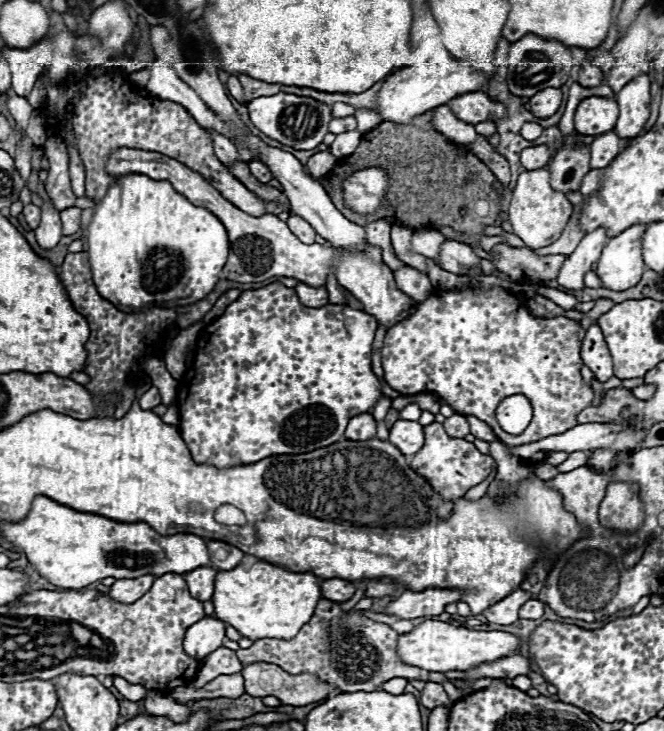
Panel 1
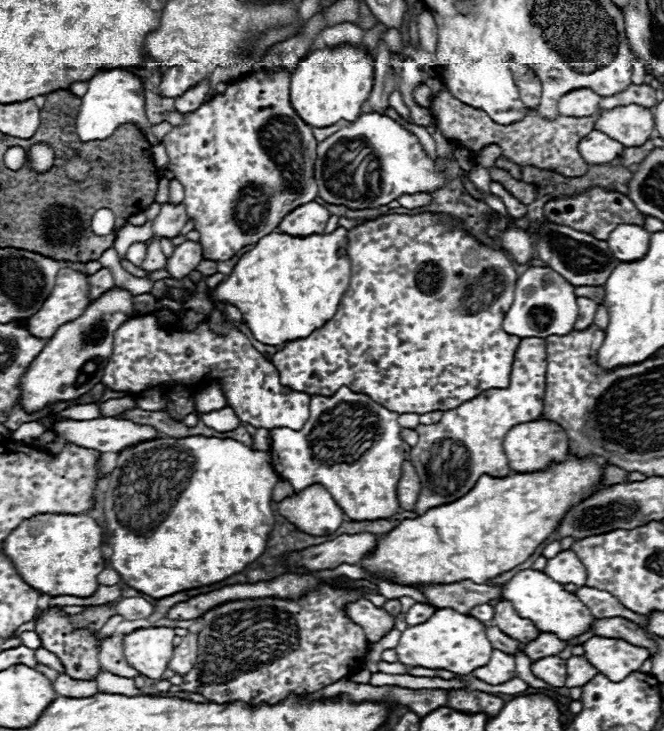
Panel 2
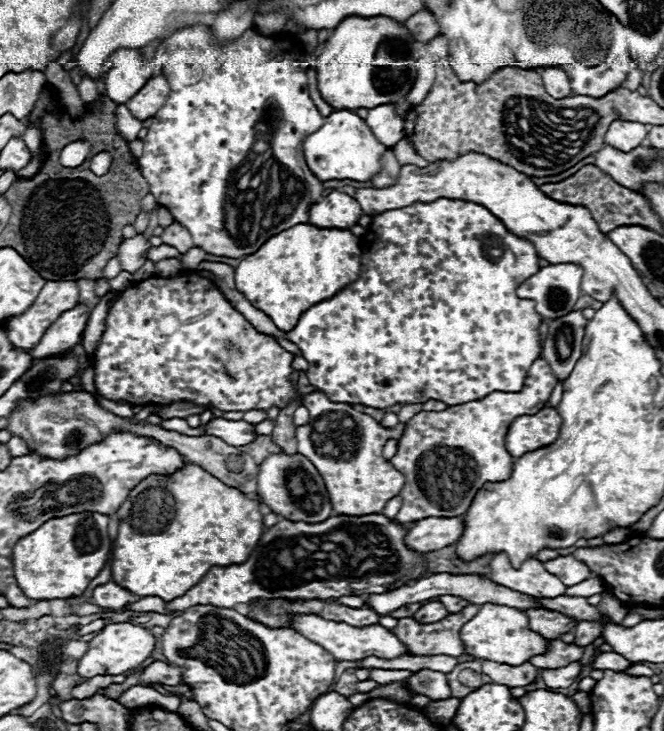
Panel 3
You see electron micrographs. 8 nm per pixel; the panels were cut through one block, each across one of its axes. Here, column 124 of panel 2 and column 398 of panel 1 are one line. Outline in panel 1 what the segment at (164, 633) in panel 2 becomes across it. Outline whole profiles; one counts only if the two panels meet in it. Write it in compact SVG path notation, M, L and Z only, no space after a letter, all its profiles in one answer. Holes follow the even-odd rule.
M426 620L408 634L398 636L398 656L404 664L418 666L430 672L448 672L448 670L468 670L482 662L492 662L504 656L510 656L522 644L520 638L508 632L482 632L470 630L464 626L452 626L440 620Z

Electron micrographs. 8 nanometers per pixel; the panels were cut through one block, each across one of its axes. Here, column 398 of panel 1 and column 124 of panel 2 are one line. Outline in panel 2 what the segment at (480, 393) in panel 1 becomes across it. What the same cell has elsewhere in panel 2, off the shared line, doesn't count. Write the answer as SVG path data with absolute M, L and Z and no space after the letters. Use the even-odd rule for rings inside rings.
M146 314L126 320L122 328L114 332L114 350L102 378L106 388L140 394L154 386L194 386L202 380L216 380L236 416L256 428L300 430L310 416L310 394L282 386L276 366L232 324L224 336L212 332L208 320L202 320L194 330L180 330L174 324L160 324L154 314Z

